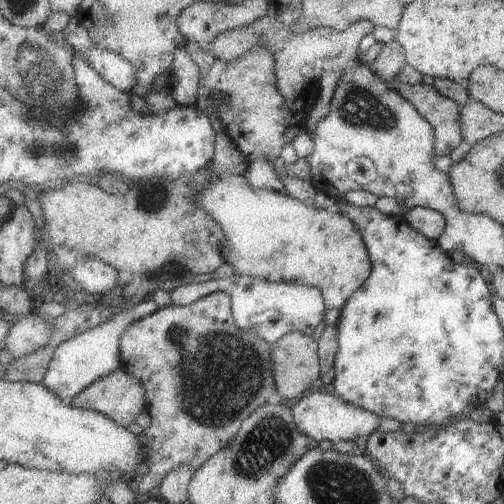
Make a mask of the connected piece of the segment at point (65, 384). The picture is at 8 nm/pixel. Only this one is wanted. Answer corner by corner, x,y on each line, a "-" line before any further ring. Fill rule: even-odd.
148,298
132,308
119,308
109,322
103,322
101,326
63,342
55,350
55,356
53,356
49,370
45,372
46,375
42,383
63,400
74,399
97,380
122,368
120,342
123,334
127,334
129,326
133,326
139,320
143,320
159,310
159,306
151,298

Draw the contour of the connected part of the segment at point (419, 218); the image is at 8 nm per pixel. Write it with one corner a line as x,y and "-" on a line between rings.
417,206
406,209
402,219
407,221
414,229
422,232
427,238
436,241
443,236
447,226
443,213
431,207

